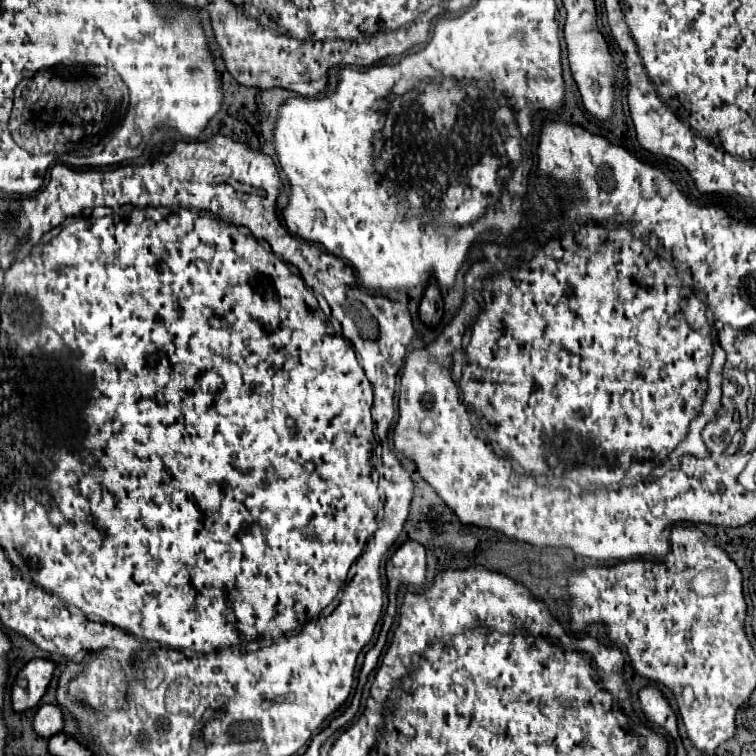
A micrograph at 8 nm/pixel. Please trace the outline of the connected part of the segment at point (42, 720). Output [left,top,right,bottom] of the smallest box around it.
[34,704,62,738]

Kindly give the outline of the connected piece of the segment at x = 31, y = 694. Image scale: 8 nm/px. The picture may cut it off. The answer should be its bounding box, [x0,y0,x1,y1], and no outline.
[12,658,54,712]

